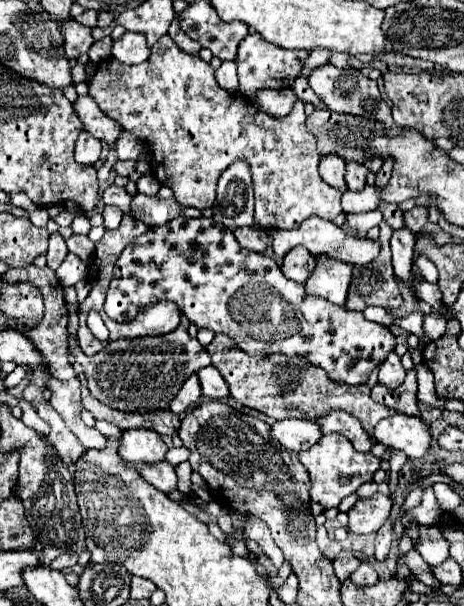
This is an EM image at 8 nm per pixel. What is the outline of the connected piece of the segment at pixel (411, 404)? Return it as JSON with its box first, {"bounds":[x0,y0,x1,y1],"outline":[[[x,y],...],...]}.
{"bounds":[371,370,418,416],"outline":[[[410,370],[406,380],[396,390],[391,390],[379,382],[371,389],[371,397],[378,404],[384,404],[400,414],[418,416],[418,400],[416,400],[416,372]]]}

